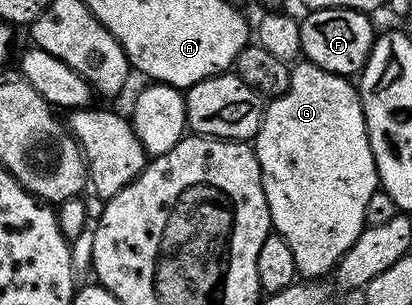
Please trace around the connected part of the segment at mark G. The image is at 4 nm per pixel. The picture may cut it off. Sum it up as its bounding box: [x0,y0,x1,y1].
[253,62,380,278]

